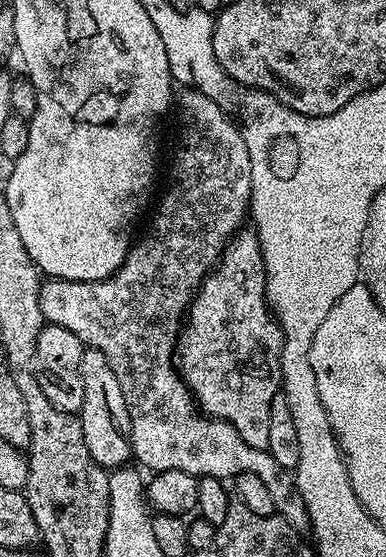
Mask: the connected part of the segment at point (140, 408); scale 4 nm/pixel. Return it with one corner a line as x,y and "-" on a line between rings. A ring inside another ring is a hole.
183,90
177,96
177,108
179,104
179,141
175,144
175,161
171,164
171,181
167,184
167,189
163,192
163,197
154,205
153,211
150,213
151,225
143,232
143,237
136,239
131,245
131,249
127,252
125,262
119,269
113,273
107,280
98,280
97,282
69,282
68,280
48,279
42,285
40,290
40,306
43,311
44,321
48,324
56,324
57,326
65,326
65,330
69,330
73,334
77,334
77,338
82,340
84,345
89,348
101,350
101,354
105,354
105,358
109,358
109,366
113,370
113,374
117,374
117,382
121,382
121,394
125,394
125,402
129,410
129,422
131,423
131,450
134,459
144,469
151,468
152,473
164,472
165,470
181,470
185,474
193,477
212,476
224,482
230,481
237,474
248,472
249,474
257,474
257,478
261,478
261,482
265,482
269,495
273,497
273,506
276,513
285,518
285,522
289,522
289,526
293,526
293,530
297,530
303,534
310,529
311,519
305,510
305,502
301,498
301,494
295,485
295,477
288,469
277,466
277,462
273,462
273,458
262,448
254,448
249,446
249,442
245,442
245,438
241,438
241,434
237,434
237,430
233,430
231,424
226,424
224,420
214,419
206,414
200,414
197,411
196,401
191,399
190,392
183,382
182,376
179,375
176,365
173,363
173,349
177,344
177,337
181,325
185,320
185,313
191,307
191,299
195,293
199,291
199,285
203,283
203,279
207,277
208,272
219,263
219,258
223,254
224,248
227,247
228,240
244,227
245,221
249,216
251,207
251,175
253,174
253,166
249,162
249,146
245,146
245,138
241,131
240,125
235,124
229,117
223,113
224,105
218,100
209,98
203,92
198,90

